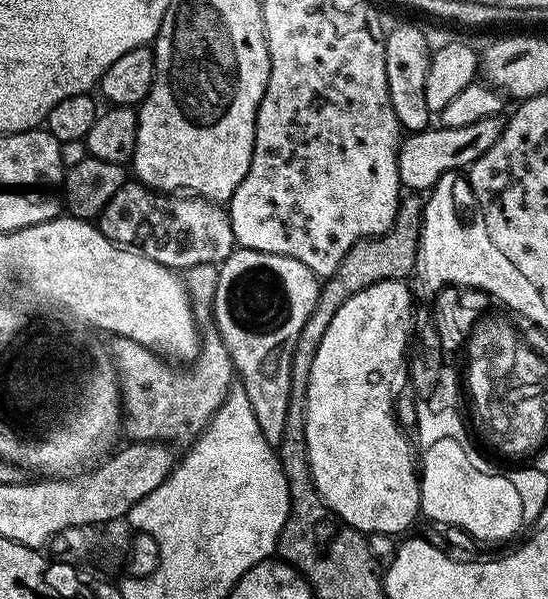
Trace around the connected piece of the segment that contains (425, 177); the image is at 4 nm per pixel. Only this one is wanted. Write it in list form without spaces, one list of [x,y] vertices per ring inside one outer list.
[[[502,117],[477,120],[473,124],[465,124],[465,128],[449,128],[440,125],[439,130],[428,128],[408,133],[399,143],[399,181],[408,191],[430,191],[443,173],[450,170],[462,171],[470,168],[474,162],[501,136],[505,122]]]

